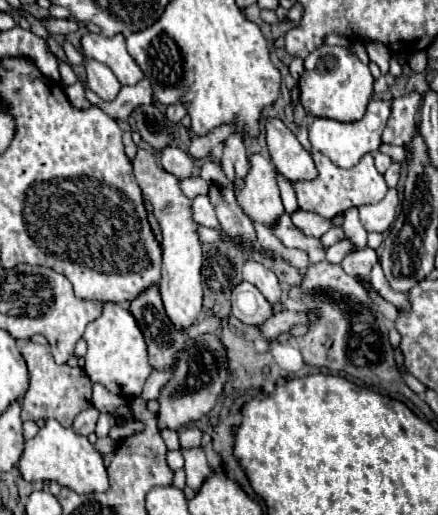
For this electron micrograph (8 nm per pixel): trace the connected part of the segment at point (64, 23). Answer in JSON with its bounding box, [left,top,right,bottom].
[40,18,78,36]

